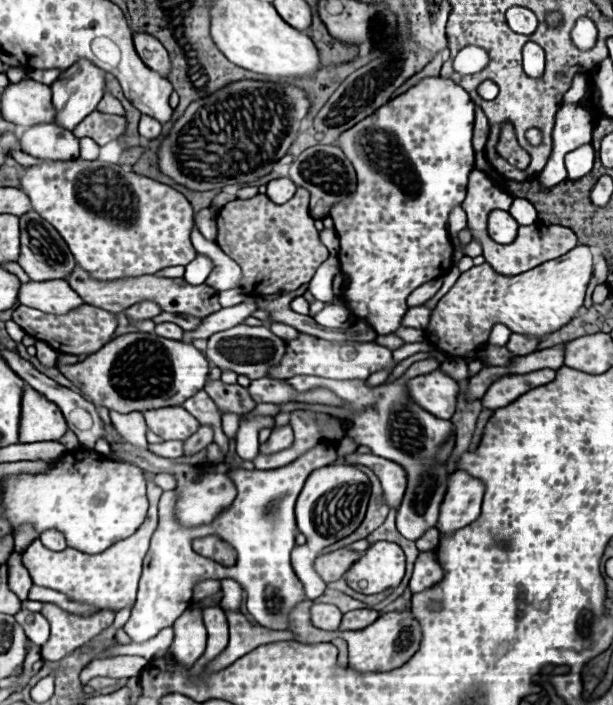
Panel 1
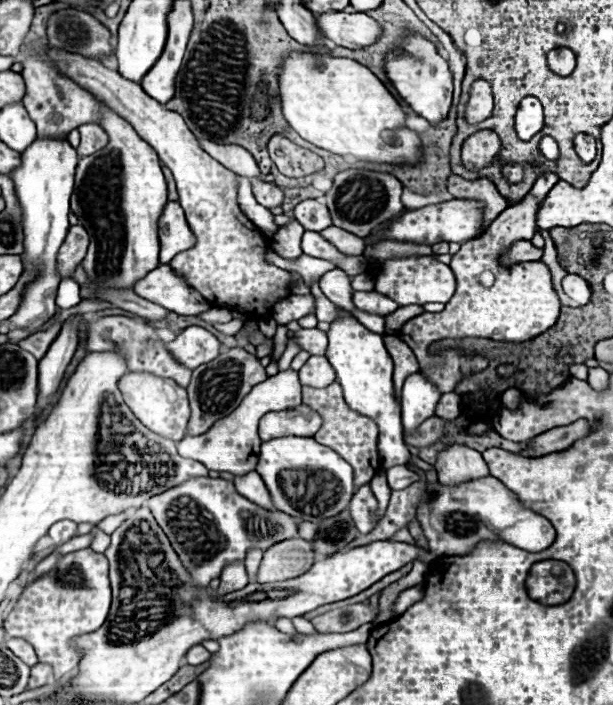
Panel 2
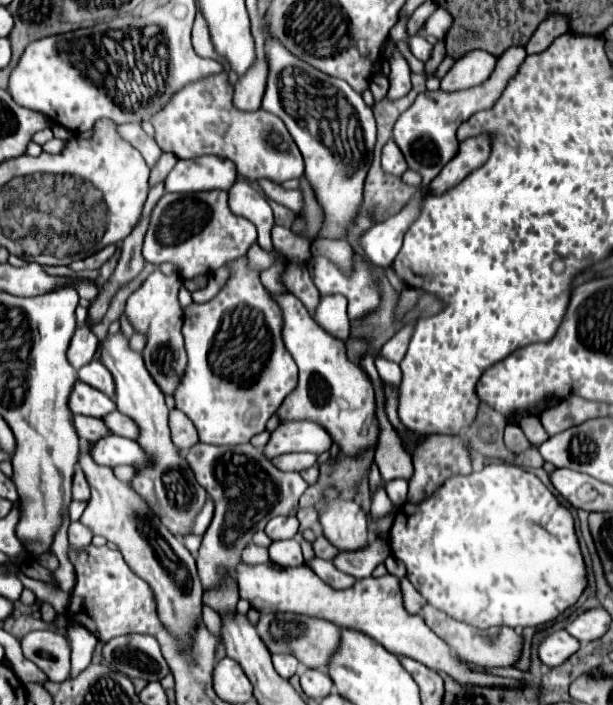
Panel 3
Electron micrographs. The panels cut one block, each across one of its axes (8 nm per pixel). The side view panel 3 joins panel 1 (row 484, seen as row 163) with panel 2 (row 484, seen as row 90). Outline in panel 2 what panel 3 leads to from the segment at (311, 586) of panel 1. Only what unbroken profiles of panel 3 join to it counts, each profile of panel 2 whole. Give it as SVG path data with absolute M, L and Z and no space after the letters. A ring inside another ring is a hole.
M284 436L262 442L262 450L258 456L256 472L262 476L272 504L300 520L326 520L336 516L338 512L350 506L350 500L356 492L354 488L354 470L342 456L338 456L332 448L318 444L314 438L298 438L298 436Z

